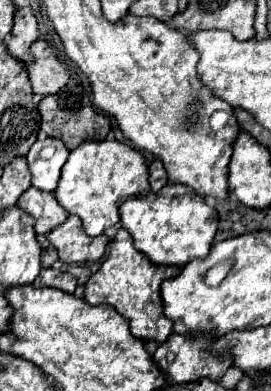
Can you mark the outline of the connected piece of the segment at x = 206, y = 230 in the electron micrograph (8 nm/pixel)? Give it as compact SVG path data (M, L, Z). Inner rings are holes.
M159 160L149 166L149 182L151 192L147 196L129 198L121 204L121 226L129 230L133 246L149 256L153 264L161 266L185 266L191 260L205 258L219 228L217 210L211 208L203 196L193 192L193 188L185 184L169 184L165 166Z

